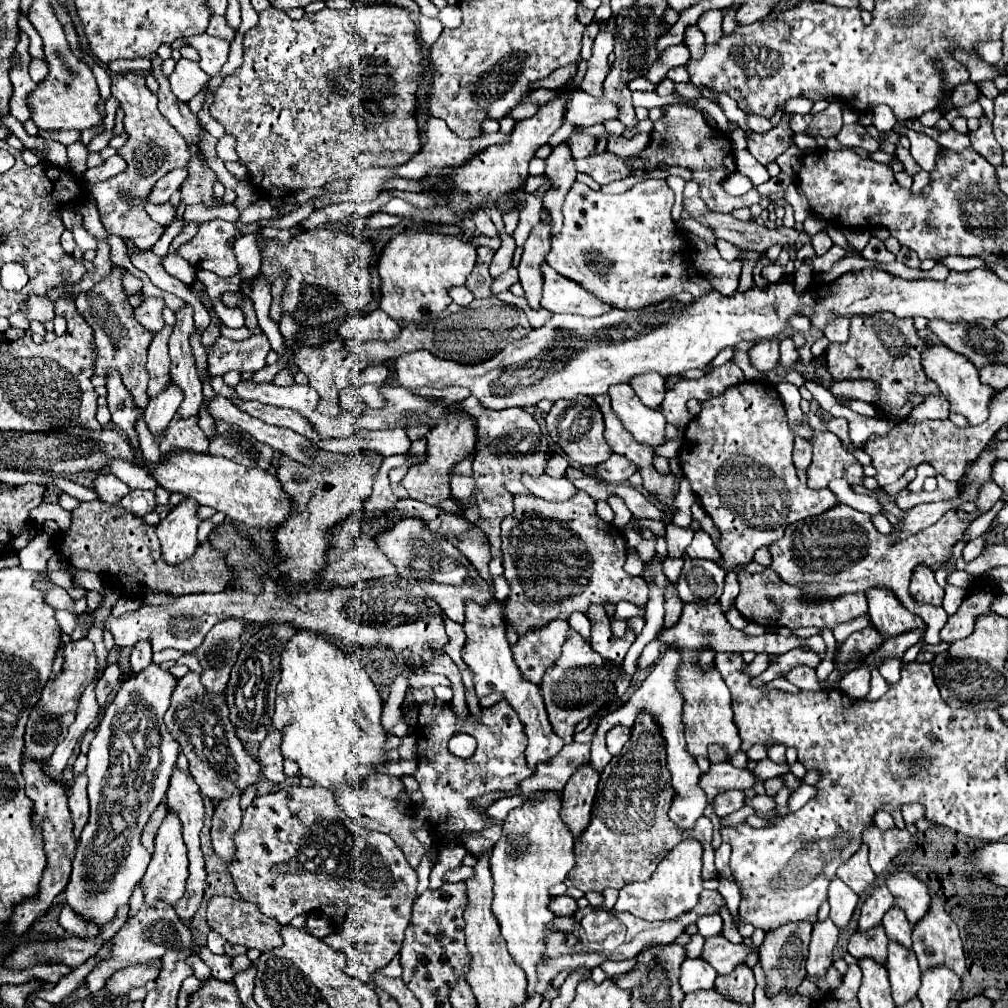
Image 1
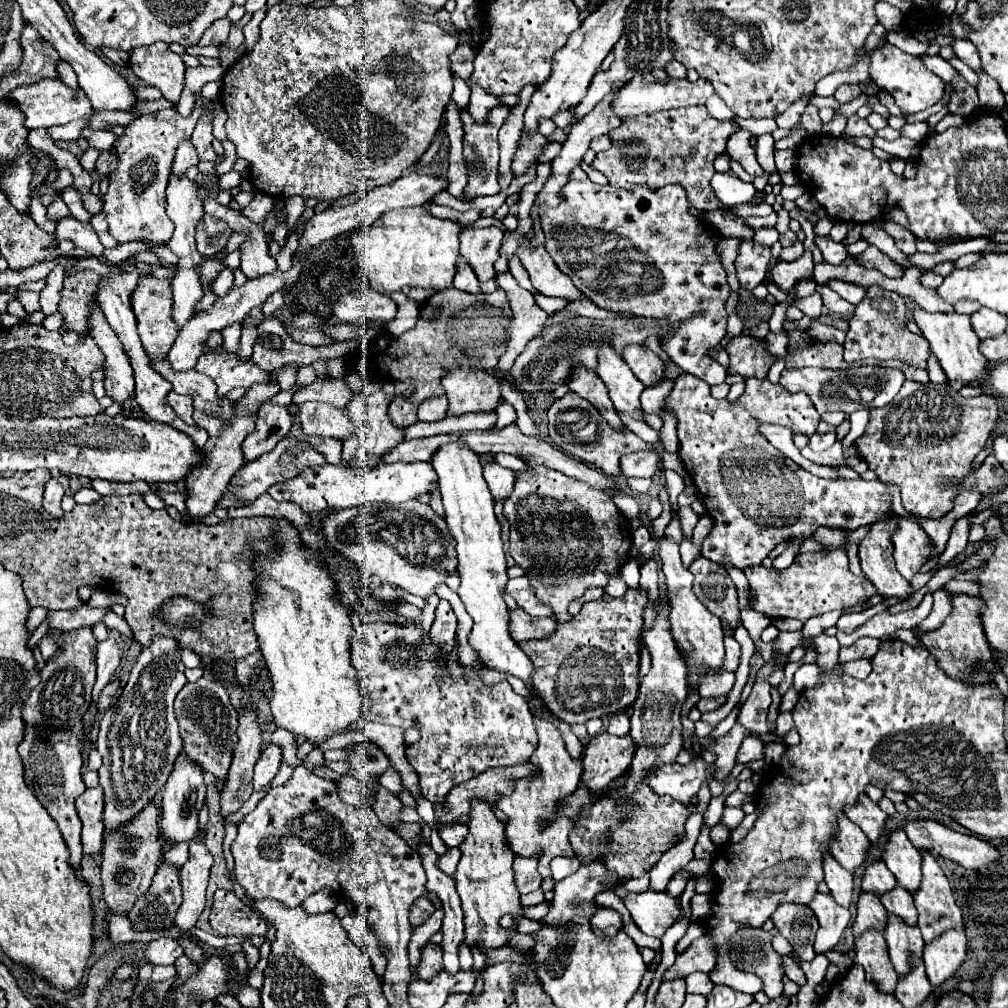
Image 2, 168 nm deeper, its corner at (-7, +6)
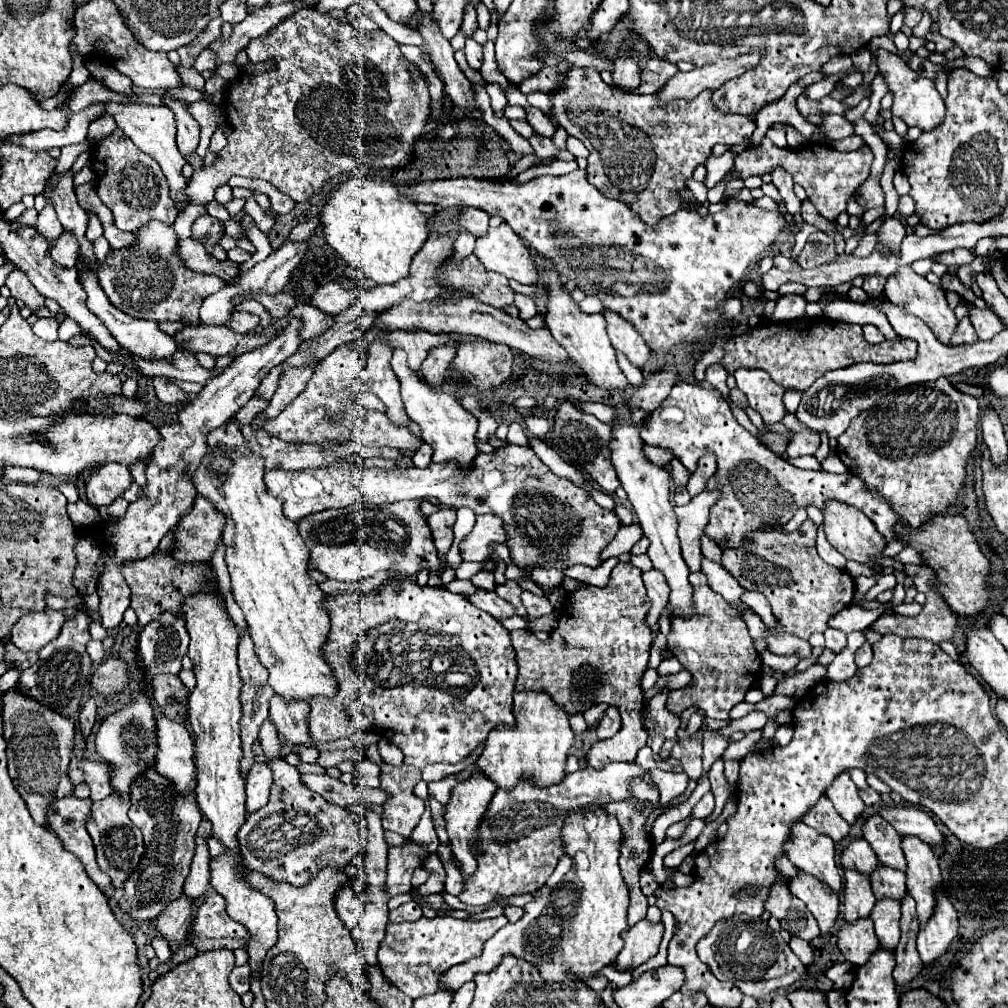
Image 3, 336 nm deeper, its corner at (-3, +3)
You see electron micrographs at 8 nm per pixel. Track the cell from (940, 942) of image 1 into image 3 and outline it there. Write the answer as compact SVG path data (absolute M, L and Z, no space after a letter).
M901 836L901 848L907 860L907 892L917 902L919 924L925 924L925 920L933 914L935 888L941 880L939 862L933 848L917 836Z

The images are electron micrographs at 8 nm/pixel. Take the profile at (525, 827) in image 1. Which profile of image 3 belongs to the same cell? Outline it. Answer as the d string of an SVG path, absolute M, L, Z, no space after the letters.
M515 690L513 694L515 724L499 724L489 732L481 758L471 770L481 770L499 788L513 788L521 776L535 786L557 784L565 776L565 760L573 746L573 730L569 726L569 714L543 690Z

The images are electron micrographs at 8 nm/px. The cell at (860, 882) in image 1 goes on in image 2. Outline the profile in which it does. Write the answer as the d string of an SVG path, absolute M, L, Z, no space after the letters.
M841 813L839 817L839 835L837 841L833 841L831 845L831 855L851 873L855 873L855 869L859 869L867 855L869 855L869 839L865 833L861 833L861 829L857 829L857 825L853 825L845 813Z

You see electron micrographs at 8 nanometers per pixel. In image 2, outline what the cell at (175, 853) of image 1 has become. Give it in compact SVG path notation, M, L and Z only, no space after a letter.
M181 753L173 773L169 775L169 781L163 789L163 799L161 799L161 829L165 835L165 849L171 849L187 839L191 839L197 833L197 823L199 823L199 807L203 805L205 799L205 781L203 781L203 771L197 763L193 763L185 753Z

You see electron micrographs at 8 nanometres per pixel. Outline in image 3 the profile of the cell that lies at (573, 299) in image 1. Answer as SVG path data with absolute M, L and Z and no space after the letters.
M509 224L489 228L487 234L479 236L473 254L485 268L503 274L509 280L517 280L519 284L533 286L539 280L539 270L535 270L529 250Z

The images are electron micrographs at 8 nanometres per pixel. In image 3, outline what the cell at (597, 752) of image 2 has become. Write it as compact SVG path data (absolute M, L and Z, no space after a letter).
M617 564L609 576L605 588L581 586L575 594L565 596L565 604L559 614L559 626L551 632L547 642L539 642L529 630L511 632L511 642L517 652L519 676L515 688L545 688L565 712L577 714L597 702L595 694L611 698L611 704L619 708L623 724L615 738L599 740L587 752L587 766L605 768L611 762L633 762L637 752L647 744L647 730L641 720L643 692L639 678L645 672L651 650L651 628L647 624L647 612L651 600L645 594L641 570L633 564Z

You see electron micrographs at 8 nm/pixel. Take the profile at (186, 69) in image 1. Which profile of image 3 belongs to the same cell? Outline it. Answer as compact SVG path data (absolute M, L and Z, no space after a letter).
M105 102L105 114L111 114L117 120L117 126L139 146L141 152L149 154L153 160L159 162L163 174L169 180L171 186L171 198L183 202L185 206L189 204L187 196L185 196L185 188L187 188L187 180L181 174L181 168L185 164L181 152L177 150L175 144L175 116L173 112L167 112L165 106L139 106L139 104L115 104L115 102Z

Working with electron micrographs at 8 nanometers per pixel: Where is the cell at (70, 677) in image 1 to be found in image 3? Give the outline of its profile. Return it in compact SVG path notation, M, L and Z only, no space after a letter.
M77 610L75 616L63 624L59 636L39 650L37 664L27 668L19 678L19 686L27 696L37 698L37 702L53 708L61 716L73 716L75 712L79 712L83 688L89 684L91 658L85 652L85 644L91 640L89 622L91 616L83 610Z

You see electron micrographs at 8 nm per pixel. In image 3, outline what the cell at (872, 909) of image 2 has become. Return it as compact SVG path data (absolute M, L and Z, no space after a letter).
M843 868L843 914L847 922L859 920L861 916L869 916L869 912L873 910L873 904L877 902L873 892L871 892L871 884L869 884L869 876L857 872L857 870L847 870Z

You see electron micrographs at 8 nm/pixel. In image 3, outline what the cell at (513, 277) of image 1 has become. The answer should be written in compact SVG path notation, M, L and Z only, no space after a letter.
M329 282L329 284L319 286L319 290L309 300L309 304L313 304L315 308L319 308L325 314L333 314L335 316L335 314L343 312L345 308L349 308L351 300L357 298L357 296L359 296L359 292L345 290L345 288L337 286L335 282Z

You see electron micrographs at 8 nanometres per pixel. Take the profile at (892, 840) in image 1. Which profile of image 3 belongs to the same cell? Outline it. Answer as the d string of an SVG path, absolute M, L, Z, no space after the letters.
M841 772L833 782L831 786L827 788L825 796L835 804L835 810L849 822L853 824L857 818L863 816L863 810L865 810L865 804L863 800L859 798L859 790L857 786L853 784L851 776L847 772Z

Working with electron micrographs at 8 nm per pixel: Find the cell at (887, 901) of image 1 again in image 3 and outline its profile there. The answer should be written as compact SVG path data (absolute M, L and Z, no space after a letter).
M863 838L853 840L847 848L843 848L841 852L841 864L845 868L857 868L859 872L873 872L873 868L877 868L877 856L873 852L873 848L869 846L869 842L865 842Z

